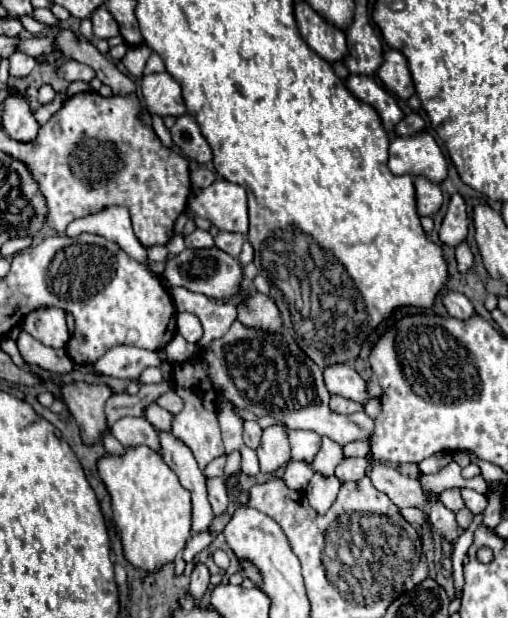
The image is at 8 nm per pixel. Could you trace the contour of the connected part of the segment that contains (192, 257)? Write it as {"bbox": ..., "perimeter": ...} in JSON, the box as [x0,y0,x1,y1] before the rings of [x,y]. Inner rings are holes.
{"bbox":[162,247,242,299],"perimeter":[[[210,247],[210,249],[184,249],[178,255],[170,255],[166,259],[166,267],[162,277],[166,279],[166,283],[170,287],[184,287],[188,291],[194,293],[202,293],[206,297],[212,299],[222,299],[228,295],[234,295],[240,289],[240,281],[242,281],[242,269],[236,257],[224,253],[218,247]]]}

